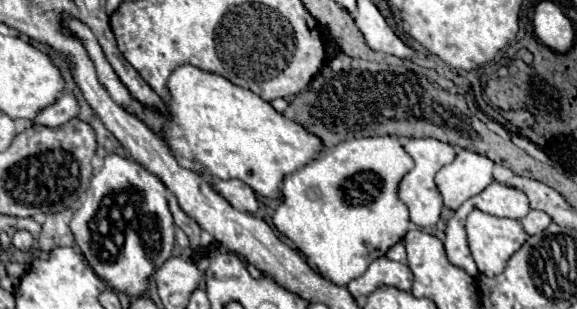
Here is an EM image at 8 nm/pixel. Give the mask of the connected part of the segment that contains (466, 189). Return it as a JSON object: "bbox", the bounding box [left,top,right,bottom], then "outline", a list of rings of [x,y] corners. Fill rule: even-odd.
{"bbox":[436,148,494,210],"outline":[[[458,148],[454,162],[436,174],[436,186],[444,198],[444,206],[456,210],[470,196],[480,194],[492,178],[494,162],[478,152]]]}

